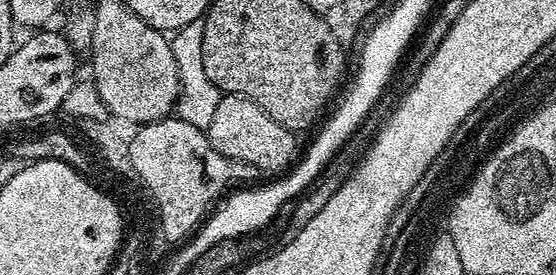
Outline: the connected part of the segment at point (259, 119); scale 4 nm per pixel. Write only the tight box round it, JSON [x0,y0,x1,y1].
[205,95,296,174]

